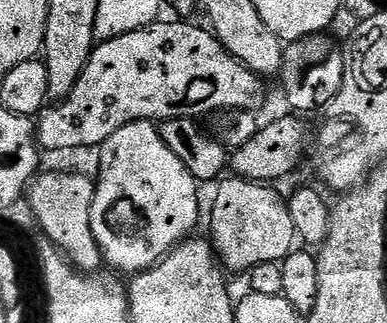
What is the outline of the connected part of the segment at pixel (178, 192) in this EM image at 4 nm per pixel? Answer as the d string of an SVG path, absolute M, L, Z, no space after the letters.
M139 120L122 126L118 134L110 134L110 138L100 145L98 155L100 173L94 176L96 189L90 210L90 226L100 247L103 263L127 274L147 272L195 233L192 231L200 220L201 185L194 174L182 166L174 150L166 146L159 127L151 120Z

